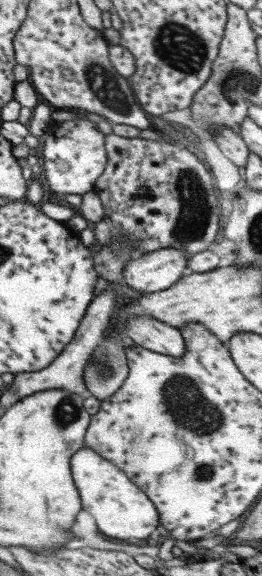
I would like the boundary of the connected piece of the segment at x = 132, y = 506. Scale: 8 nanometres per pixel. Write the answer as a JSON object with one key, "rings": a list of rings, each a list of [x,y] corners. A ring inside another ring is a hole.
{"rings":[[[83,446],[70,458],[70,467],[74,485],[80,494],[82,508],[93,515],[98,529],[105,538],[119,539],[125,543],[135,543],[146,540],[159,526],[159,513],[151,499],[118,466],[96,453],[96,450]]]}

